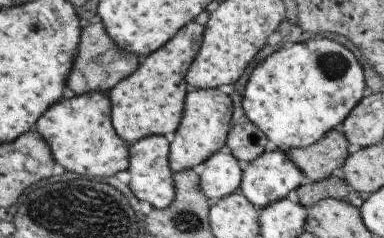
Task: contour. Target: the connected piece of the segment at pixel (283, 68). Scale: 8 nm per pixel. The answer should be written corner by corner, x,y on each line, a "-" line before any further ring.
309,39
294,45
284,45
274,55
254,64
256,69
245,87
242,107
248,119
262,131
276,147
305,148
320,141
328,131
339,129
350,111
363,98
366,83
363,69
350,50
329,39

